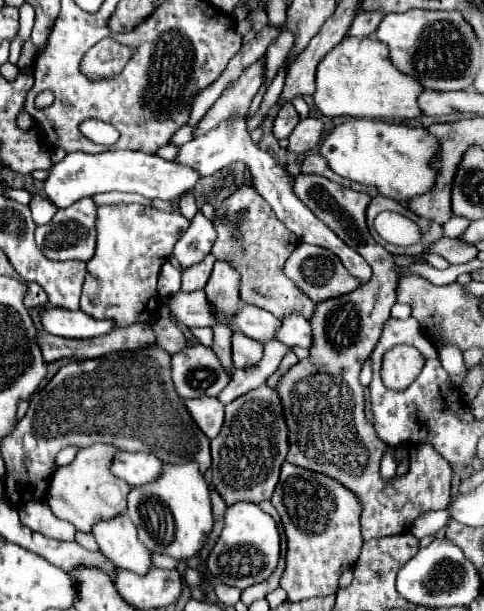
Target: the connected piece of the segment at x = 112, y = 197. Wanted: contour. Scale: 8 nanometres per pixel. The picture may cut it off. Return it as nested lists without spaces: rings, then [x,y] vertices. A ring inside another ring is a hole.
[[[116,191],[96,194],[93,196],[93,201],[97,206],[119,203],[138,203],[144,204],[144,206],[150,206],[150,202],[143,196],[138,196],[136,193],[122,193]]]

